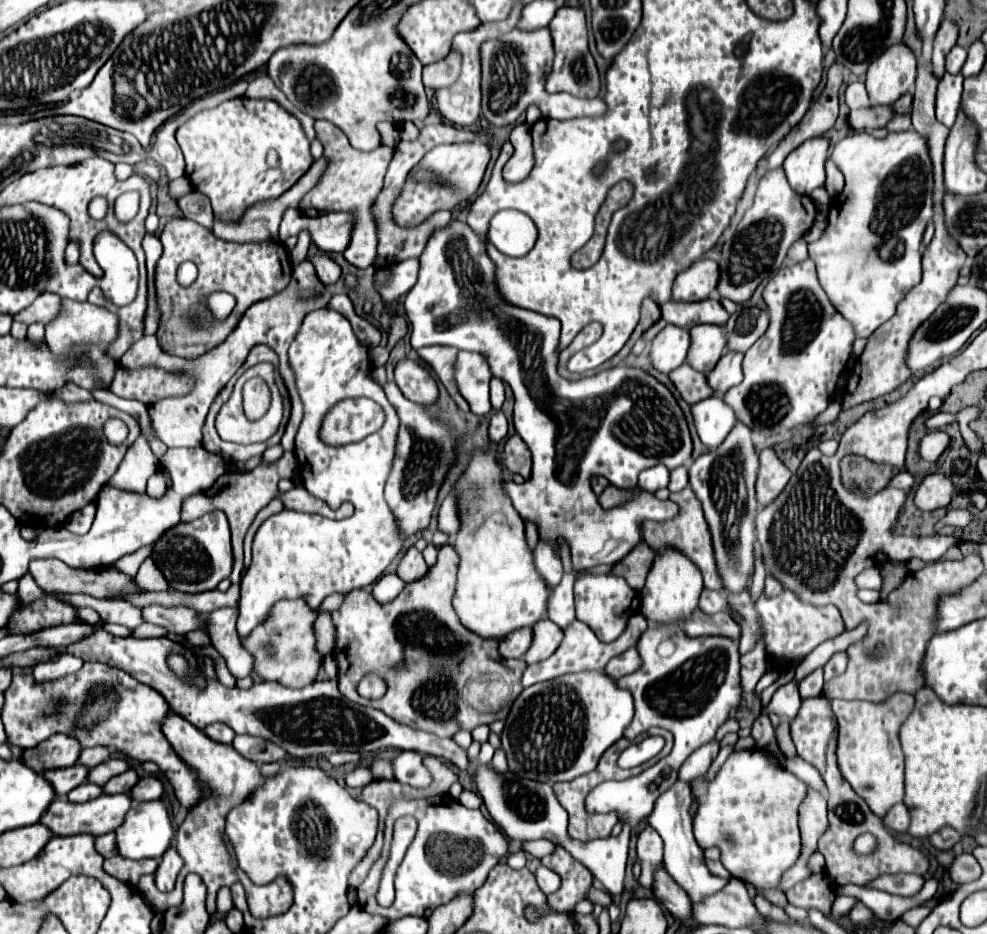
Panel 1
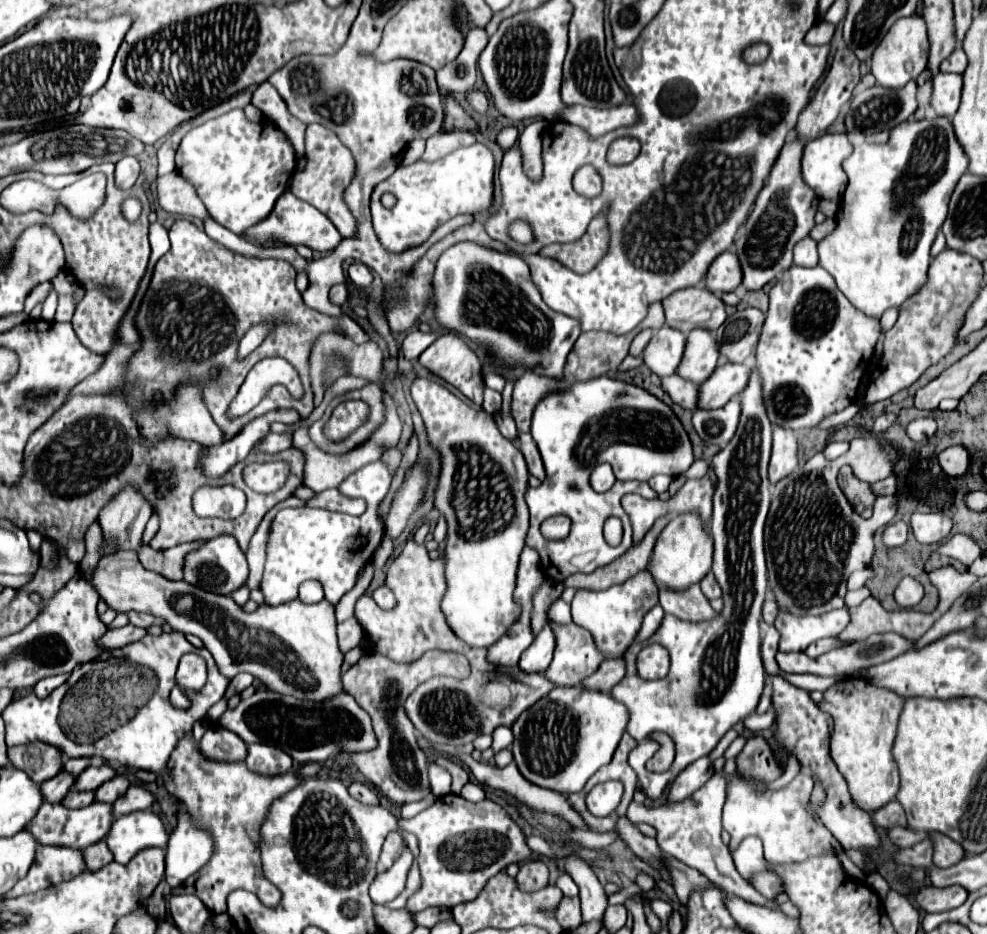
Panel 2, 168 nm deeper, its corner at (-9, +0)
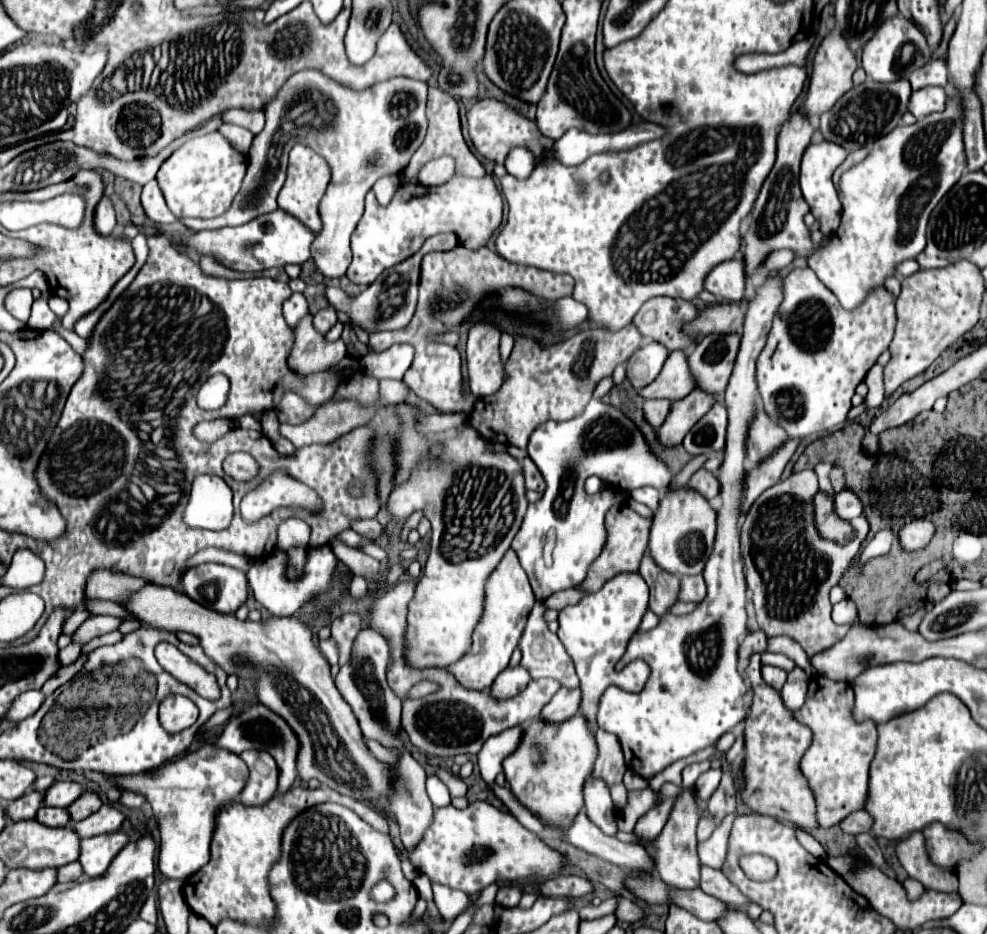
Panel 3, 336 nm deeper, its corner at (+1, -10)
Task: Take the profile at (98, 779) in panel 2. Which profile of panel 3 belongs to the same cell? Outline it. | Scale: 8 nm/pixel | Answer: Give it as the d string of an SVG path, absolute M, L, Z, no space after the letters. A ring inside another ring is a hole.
M56 781L48 787L44 795L44 805L48 807L68 807L72 805L82 793L82 787L72 781Z

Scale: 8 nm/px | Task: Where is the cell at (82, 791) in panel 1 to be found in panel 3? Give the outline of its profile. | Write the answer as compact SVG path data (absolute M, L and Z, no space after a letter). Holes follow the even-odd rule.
M42 807L42 811L38 811L38 815L34 819L46 827L66 827L70 821L70 815L66 809Z

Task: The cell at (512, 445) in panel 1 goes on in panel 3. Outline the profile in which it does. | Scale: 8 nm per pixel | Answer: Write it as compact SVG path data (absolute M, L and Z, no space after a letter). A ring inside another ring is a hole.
M526 457L522 461L522 467L524 467L524 479L526 479L526 487L528 489L534 489L534 491L544 491L546 489L546 483L542 479L542 473L538 471L538 467L534 465L534 461L530 457Z

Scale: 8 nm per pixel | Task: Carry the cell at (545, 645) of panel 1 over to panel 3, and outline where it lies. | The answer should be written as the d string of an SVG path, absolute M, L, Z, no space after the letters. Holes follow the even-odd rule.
M514 667L514 669L506 669L502 671L502 675L498 675L498 679L494 679L492 687L490 687L490 695L496 701L504 701L504 699L512 699L518 693L522 693L526 689L530 681L530 673L524 671L524 667Z

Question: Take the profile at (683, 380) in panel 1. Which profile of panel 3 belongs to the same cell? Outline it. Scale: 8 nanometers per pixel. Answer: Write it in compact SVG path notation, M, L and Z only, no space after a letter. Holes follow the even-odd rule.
M646 399L644 401L644 419L652 425L658 427L660 423L664 423L668 411L670 411L670 401L664 399Z

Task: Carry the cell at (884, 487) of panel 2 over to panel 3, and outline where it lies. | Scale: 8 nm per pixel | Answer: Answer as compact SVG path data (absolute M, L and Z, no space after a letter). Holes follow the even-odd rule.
M848 489L834 495L834 509L836 509L836 515L840 515L840 519L846 519L846 521L862 515L862 503L858 503L858 497Z

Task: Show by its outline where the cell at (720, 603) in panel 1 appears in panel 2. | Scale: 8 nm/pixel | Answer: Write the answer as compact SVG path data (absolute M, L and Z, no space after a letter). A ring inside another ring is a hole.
M708 573L708 577L704 577L700 587L702 587L702 593L708 599L720 599L722 597L722 589L720 589L720 585L718 585L718 581L716 581L716 577L712 573Z

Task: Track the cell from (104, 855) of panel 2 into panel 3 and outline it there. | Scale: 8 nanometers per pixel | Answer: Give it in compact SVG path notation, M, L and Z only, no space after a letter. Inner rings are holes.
M74 861L70 865L64 865L58 869L58 883L64 883L64 881L74 881L74 879L80 879L84 873L80 869L80 863Z

